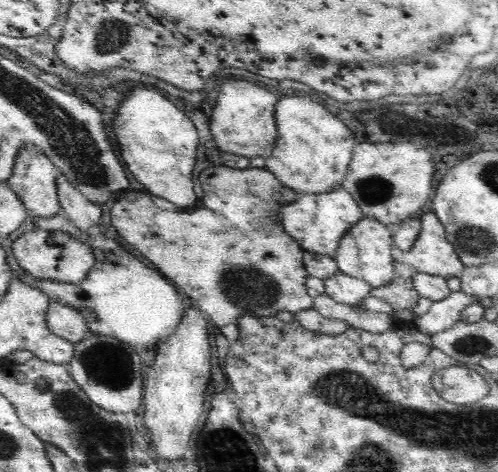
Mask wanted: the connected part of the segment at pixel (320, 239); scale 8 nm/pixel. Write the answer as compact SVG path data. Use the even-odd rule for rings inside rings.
M342 186L334 191L320 195L308 194L307 196L298 196L290 204L283 205L283 226L292 237L303 247L305 251L318 253L320 255L334 257L339 248L340 240L345 233L354 227L356 222L364 219L364 213L356 200Z

